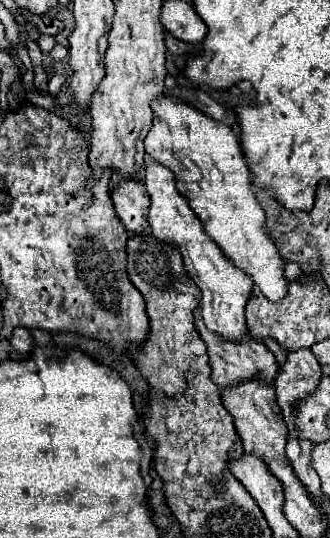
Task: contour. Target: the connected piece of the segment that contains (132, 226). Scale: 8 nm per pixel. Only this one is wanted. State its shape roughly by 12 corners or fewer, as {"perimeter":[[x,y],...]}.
{"perimeter":[[136,179],[112,189],[118,219],[130,233],[148,227],[150,197]]}

